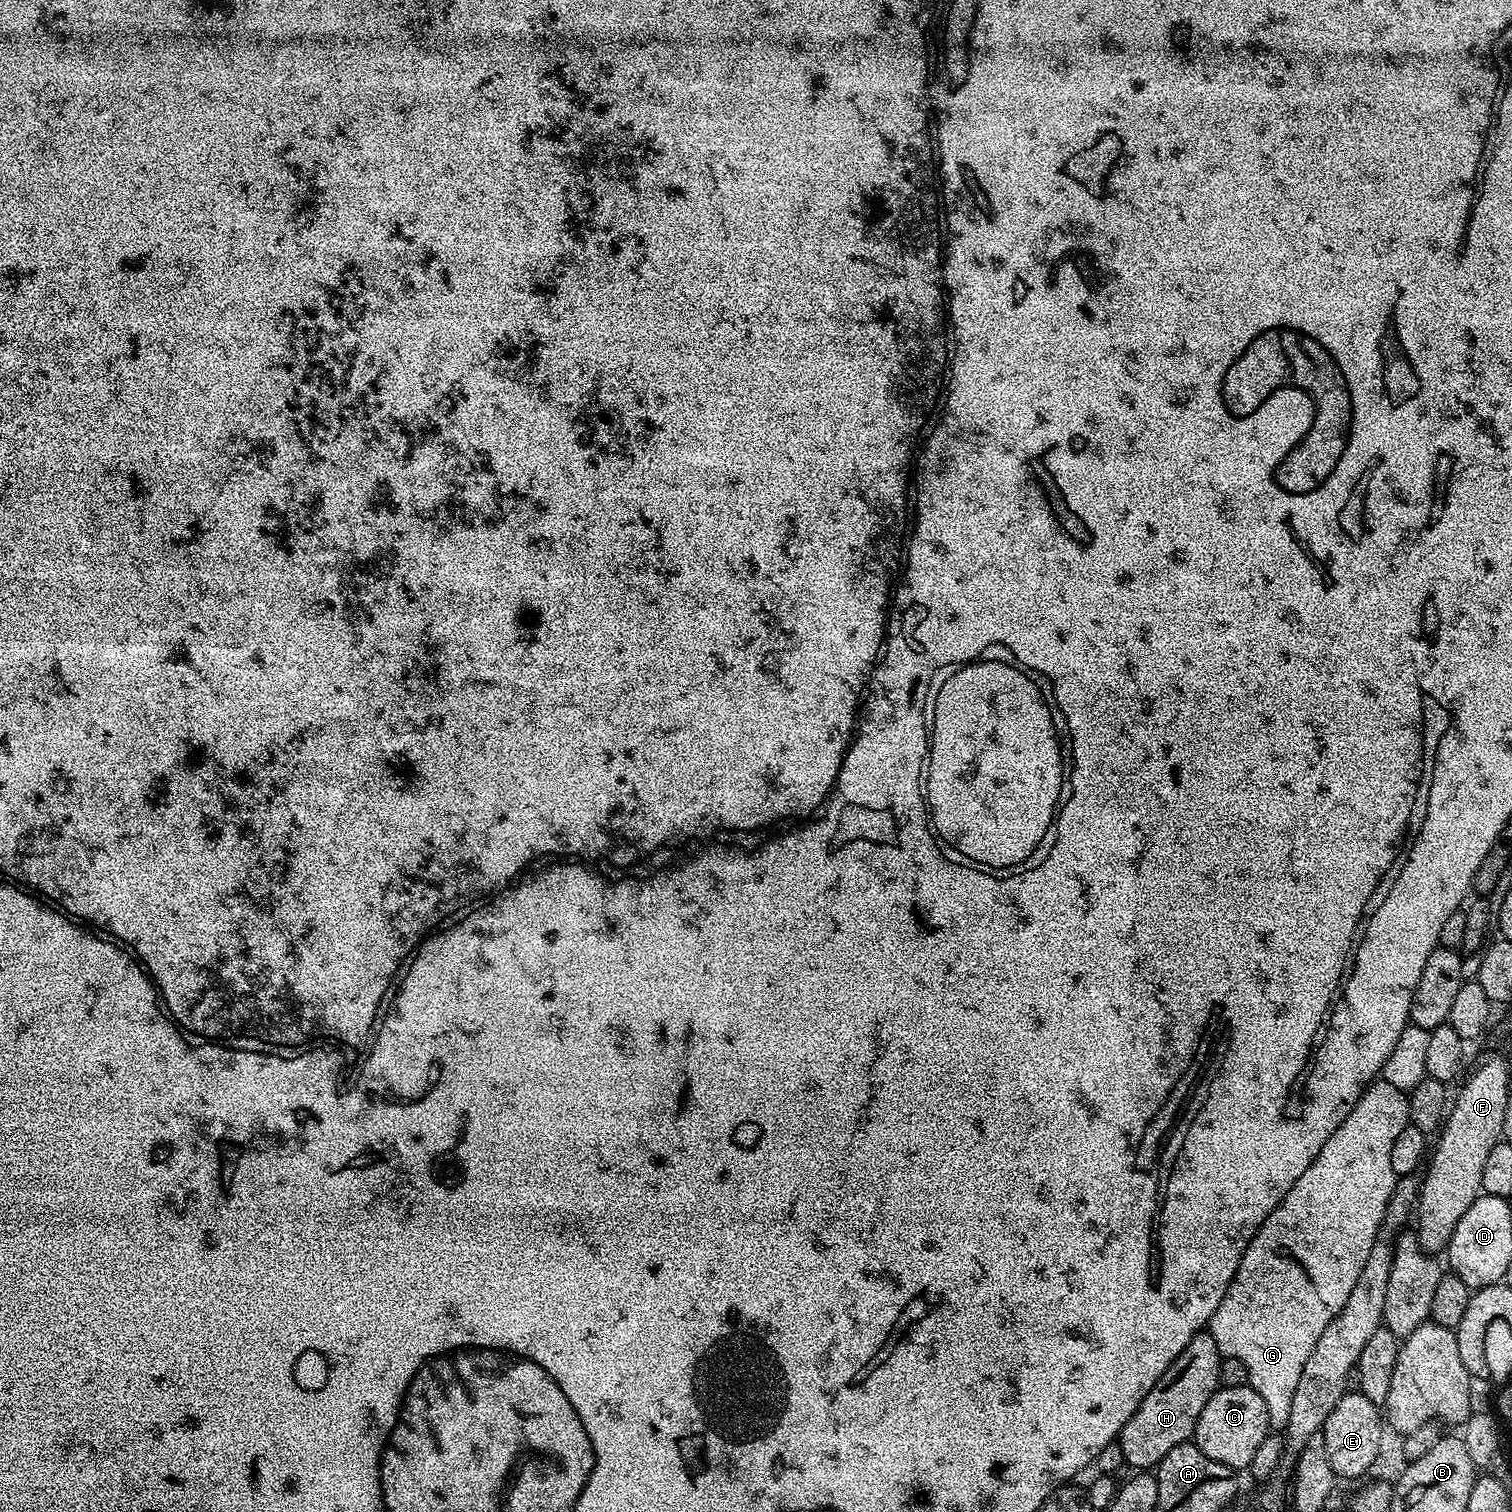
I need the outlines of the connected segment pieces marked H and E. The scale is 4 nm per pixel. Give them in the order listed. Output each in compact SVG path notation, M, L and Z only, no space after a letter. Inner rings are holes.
M1205 1330L1190 1338L1186 1350L1182 1350L1182 1354L1178 1354L1174 1362L1170 1362L1166 1374L1162 1374L1150 1394L1142 1398L1130 1422L1122 1426L1118 1443L1124 1455L1125 1465L1129 1469L1155 1469L1156 1465L1162 1462L1162 1458L1166 1458L1166 1454L1174 1450L1174 1446L1182 1446L1195 1437L1198 1418L1206 1402L1210 1402L1210 1398L1220 1387L1221 1359L1211 1332Z
M1345 1392L1343 1398L1334 1406L1330 1418L1324 1423L1326 1438L1326 1455L1330 1458L1330 1466L1334 1466L1334 1474L1341 1481L1356 1480L1364 1476L1372 1468L1372 1463L1380 1456L1380 1447L1384 1444L1386 1420L1381 1409L1370 1398L1358 1392Z

